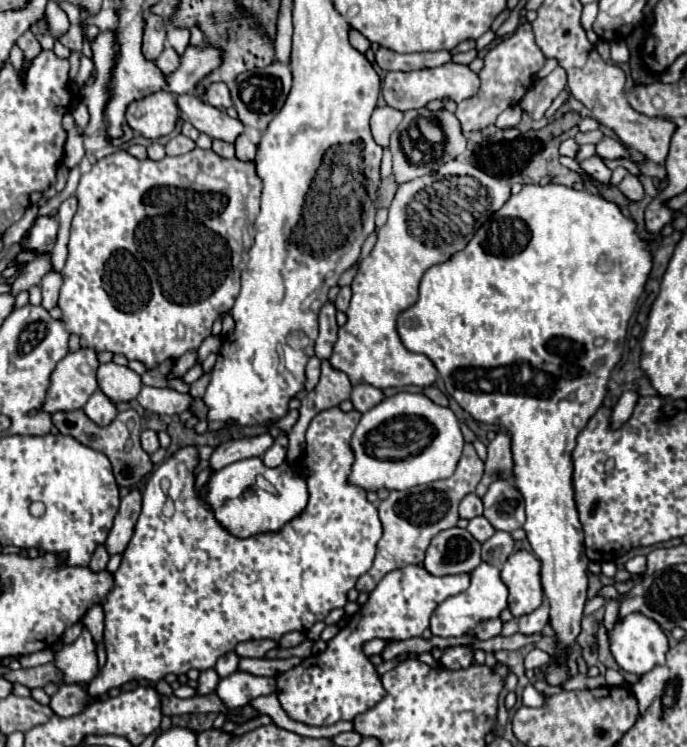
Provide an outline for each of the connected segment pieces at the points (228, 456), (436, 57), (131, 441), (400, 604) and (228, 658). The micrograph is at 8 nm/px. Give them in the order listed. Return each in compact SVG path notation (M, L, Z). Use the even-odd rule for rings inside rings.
M261 433L261 435L253 435L253 437L243 437L237 441L227 441L221 443L215 453L211 455L211 467L213 469L221 469L233 461L239 459L247 459L247 457L259 457L263 455L269 447L273 445L273 437L269 433Z
M379 47L375 53L375 61L385 71L413 71L425 67L439 67L451 61L451 51L435 51L435 53L395 53L391 49Z
M77 409L73 413L55 413L53 415L53 425L63 435L71 435L77 441L81 441L83 445L93 447L93 449L97 449L97 451L101 451L101 453L105 453L109 457L119 487L135 487L137 483L145 481L153 471L153 461L141 449L141 443L139 443L139 437L141 437L141 425L139 424L141 424L140 416L133 409L118 413L115 419L105 427L91 425L89 417L85 417L81 409Z
M407 565L387 573L377 587L369 593L369 599L351 617L337 637L333 637L323 653L303 659L303 663L291 671L277 675L277 695L285 713L303 721L305 725L333 725L337 721L353 721L355 715L371 709L383 699L381 679L373 663L363 655L361 645L369 639L409 639L419 637L429 627L429 617L439 603L447 597L459 595L469 587L469 575L457 577L433 577L425 573L421 565Z
M235 651L225 653L225 657L221 657L221 659L217 661L217 665L215 665L217 675L223 679L223 677L227 677L227 675L235 673L235 671L239 669L239 659L241 659L241 657L239 657Z

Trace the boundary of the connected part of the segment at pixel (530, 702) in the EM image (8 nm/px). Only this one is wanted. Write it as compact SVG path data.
M529 684L523 691L522 703L524 706L541 707L545 704L545 695L538 692L532 684Z

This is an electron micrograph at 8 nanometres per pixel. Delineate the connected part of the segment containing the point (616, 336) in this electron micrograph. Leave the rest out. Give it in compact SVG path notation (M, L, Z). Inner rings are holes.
M549 183L545 187L523 185L523 189L517 195L511 195L511 199L497 213L493 213L493 217L475 233L475 237L469 241L469 245L461 253L455 253L449 261L427 269L421 279L421 285L419 285L419 301L399 315L397 331L399 331L403 345L409 351L423 353L435 363L439 377L443 379L449 395L471 417L475 417L477 421L487 423L487 425L499 425L511 433L513 461L515 461L513 481L515 481L515 487L525 497L527 521L525 521L523 529L525 529L527 539L533 547L533 553L541 559L541 583L543 583L545 597L549 599L549 605L551 605L551 627L553 627L561 647L565 649L573 643L573 639L577 637L577 633L581 629L583 605L585 605L585 597L587 597L587 563L589 563L589 559L585 557L583 529L581 529L581 521L577 517L577 507L575 507L575 497L573 497L573 457L571 457L571 453L577 445L577 435L585 429L589 419L603 405L603 399L607 395L609 377L611 377L615 365L621 361L629 319L637 307L639 297L645 291L645 283L647 283L649 273L653 269L653 251L651 251L651 241L645 241L639 237L637 223L631 217L625 217L623 211L613 201L607 201L605 197L593 195L589 191L577 191L573 187L565 187L565 185L555 187L555 185L557 183ZM597 337L603 337L605 345L597 347L595 345Z

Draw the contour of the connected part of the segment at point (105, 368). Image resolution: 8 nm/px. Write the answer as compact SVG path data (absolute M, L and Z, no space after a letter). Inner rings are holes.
M113 361L99 365L97 369L99 389L113 401L131 401L139 395L141 377L127 365L117 365Z

